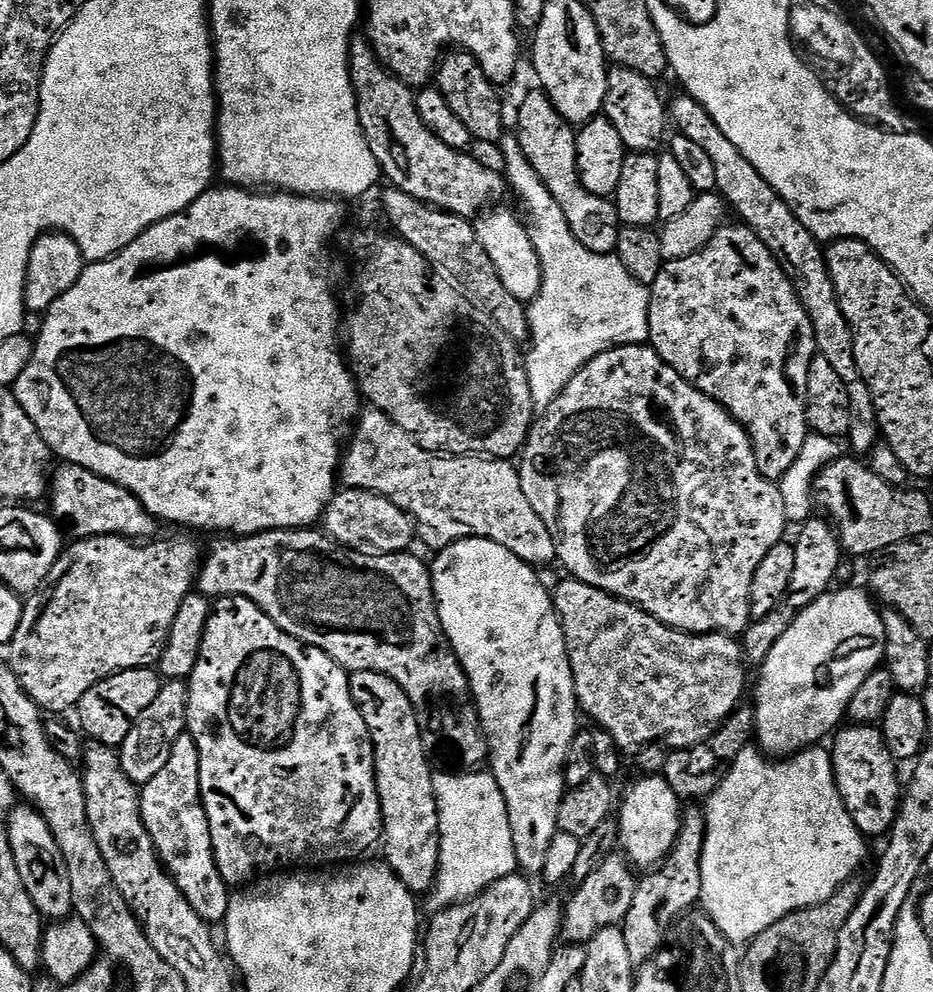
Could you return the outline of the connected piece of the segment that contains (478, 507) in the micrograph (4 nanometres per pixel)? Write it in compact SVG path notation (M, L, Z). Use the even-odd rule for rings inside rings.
M375 410L365 411L355 421L356 437L352 445L347 445L338 469L338 480L344 488L361 488L367 492L379 492L394 506L412 517L415 535L431 550L447 548L454 539L452 533L452 520L460 528L465 528L465 533L480 536L483 540L498 542L498 546L506 546L518 558L527 564L541 566L540 564L553 563L556 560L556 547L552 535L546 530L542 518L534 514L534 506L526 502L526 494L522 494L522 482L517 465L505 462L503 459L492 459L486 456L449 456L427 452L421 444L402 426L398 426L386 414Z

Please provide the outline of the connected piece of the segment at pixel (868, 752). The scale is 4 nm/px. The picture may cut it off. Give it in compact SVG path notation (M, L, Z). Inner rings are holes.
M853 723L841 727L834 739L836 741L830 744L830 755L844 809L865 837L883 837L896 821L896 810L902 799L902 780L896 777L898 764L886 746L883 731L871 723Z

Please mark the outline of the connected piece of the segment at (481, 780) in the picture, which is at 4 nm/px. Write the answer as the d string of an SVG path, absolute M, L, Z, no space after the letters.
M491 771L460 772L457 776L452 772L441 776L439 773L433 775L432 785L440 815L440 868L436 871L434 891L427 899L432 910L443 910L476 896L495 880L513 875L518 865L506 798L502 798Z

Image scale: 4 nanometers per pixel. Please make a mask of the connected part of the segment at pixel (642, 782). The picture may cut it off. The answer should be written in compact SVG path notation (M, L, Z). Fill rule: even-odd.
M644 774L636 779L640 780L629 786L620 808L620 844L629 865L647 869L659 865L676 841L680 833L682 801L670 790L663 775Z

